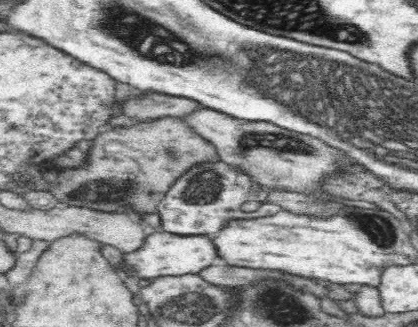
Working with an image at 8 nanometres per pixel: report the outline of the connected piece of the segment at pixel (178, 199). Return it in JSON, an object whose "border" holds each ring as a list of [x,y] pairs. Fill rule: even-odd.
{"border":[[[219,160],[213,164],[199,164],[177,178],[164,194],[163,200],[157,203],[156,210],[160,215],[162,232],[180,236],[215,236],[227,226],[229,220],[249,220],[267,214],[273,215],[282,208],[265,202],[263,193],[251,184],[250,178]],[[249,199],[255,199],[259,204],[257,210],[243,210],[243,204]]]}

